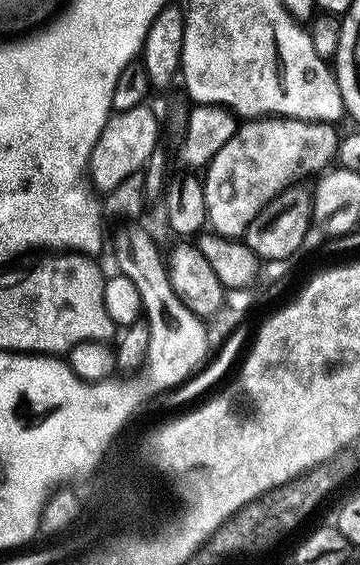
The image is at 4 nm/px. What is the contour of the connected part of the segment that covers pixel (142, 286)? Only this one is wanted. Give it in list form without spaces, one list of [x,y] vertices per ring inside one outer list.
[[[134,228],[120,240],[115,252],[115,262],[119,265],[116,266],[118,273],[124,274],[129,280],[133,280],[133,284],[137,284],[137,292],[141,292],[143,313],[149,328],[149,348],[145,363],[147,378],[157,389],[167,392],[172,388],[182,386],[204,365],[205,357],[203,358],[203,356],[207,352],[207,330],[203,327],[206,326],[204,321],[196,317],[173,292],[168,271],[164,267],[161,268],[156,251],[158,252],[157,245],[150,238],[149,232]]]

